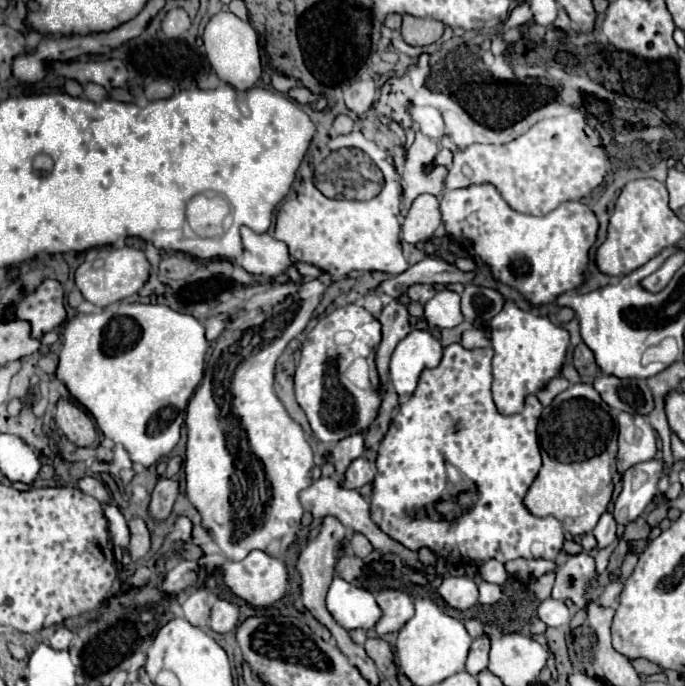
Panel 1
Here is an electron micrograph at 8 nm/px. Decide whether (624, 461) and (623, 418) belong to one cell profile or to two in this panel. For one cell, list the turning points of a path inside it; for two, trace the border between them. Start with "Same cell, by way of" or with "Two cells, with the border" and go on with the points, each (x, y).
Same cell, by way of (621, 440)

